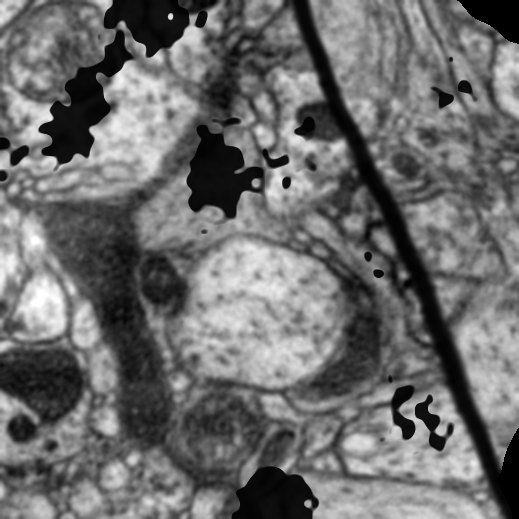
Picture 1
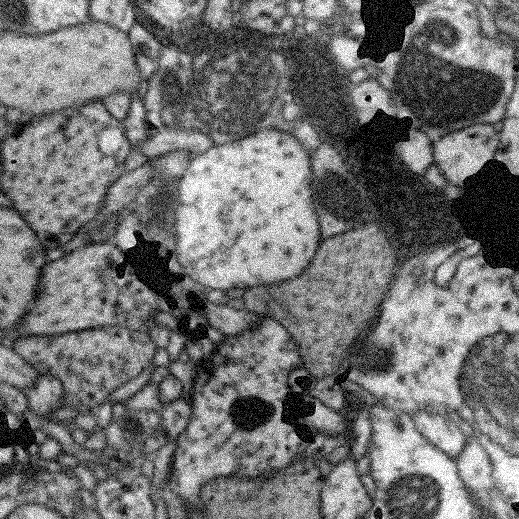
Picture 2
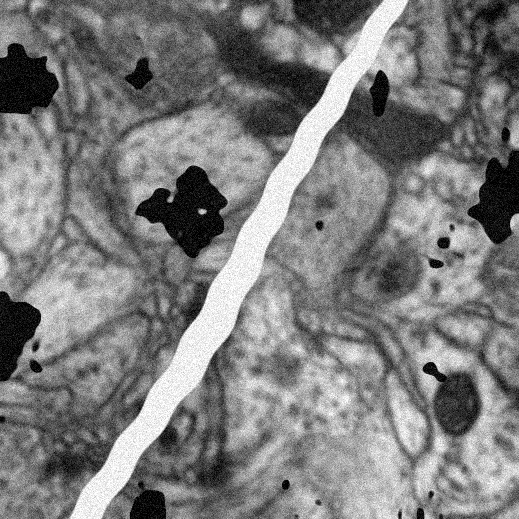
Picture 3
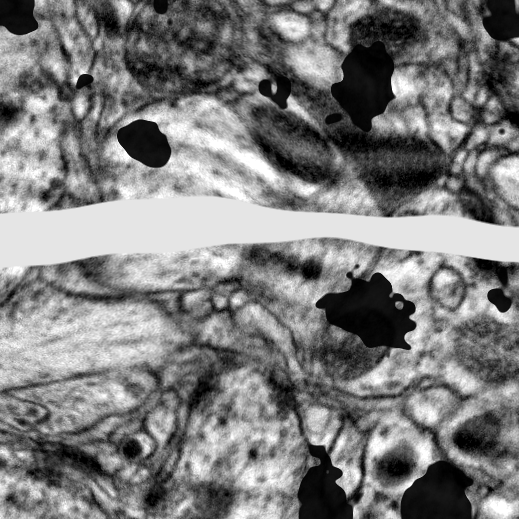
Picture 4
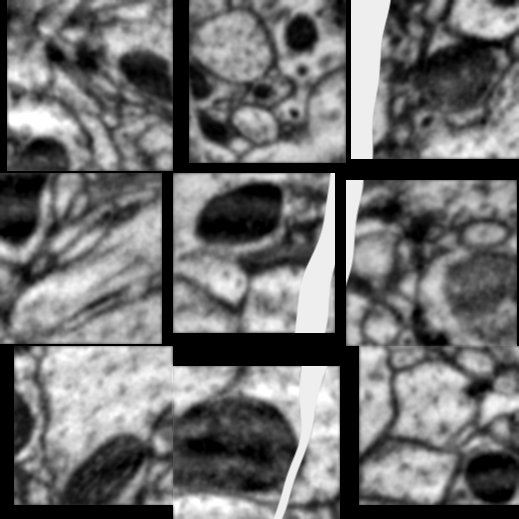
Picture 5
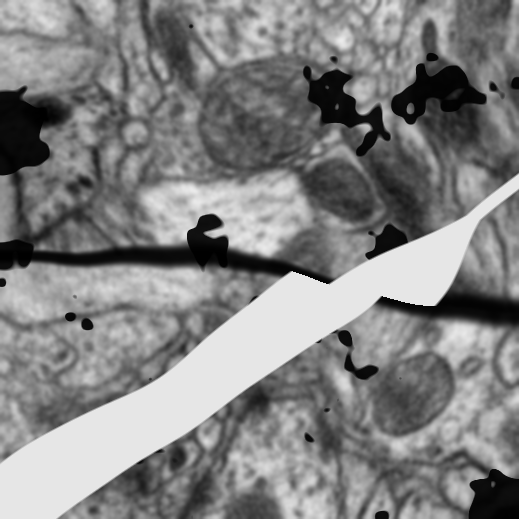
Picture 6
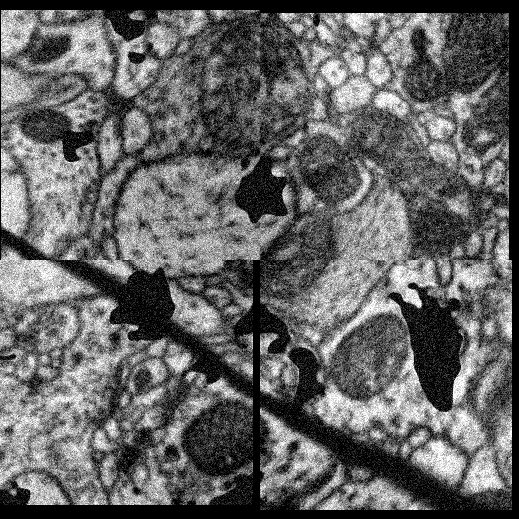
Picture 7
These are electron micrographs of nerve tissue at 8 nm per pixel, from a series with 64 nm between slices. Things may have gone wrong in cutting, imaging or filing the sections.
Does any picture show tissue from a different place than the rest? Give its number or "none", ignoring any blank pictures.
5

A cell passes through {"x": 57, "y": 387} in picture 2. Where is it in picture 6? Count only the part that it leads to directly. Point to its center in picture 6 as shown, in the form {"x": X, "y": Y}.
{"x": 41, "y": 354}

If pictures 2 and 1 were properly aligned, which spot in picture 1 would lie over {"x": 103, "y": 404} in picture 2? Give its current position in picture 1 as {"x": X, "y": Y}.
{"x": 438, "y": 191}

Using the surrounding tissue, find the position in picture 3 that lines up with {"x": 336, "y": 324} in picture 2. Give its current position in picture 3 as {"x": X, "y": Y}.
{"x": 337, "y": 247}

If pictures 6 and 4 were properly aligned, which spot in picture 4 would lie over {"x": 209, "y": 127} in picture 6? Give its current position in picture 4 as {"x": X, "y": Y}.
{"x": 132, "y": 58}

